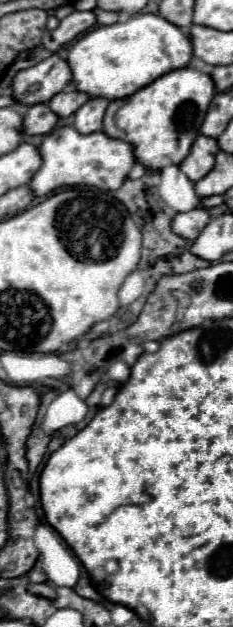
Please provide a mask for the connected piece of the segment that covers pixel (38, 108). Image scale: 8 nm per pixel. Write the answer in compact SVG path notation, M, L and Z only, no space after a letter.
M35 104L23 110L23 130L27 136L49 134L57 124L57 116L49 110L47 104Z

